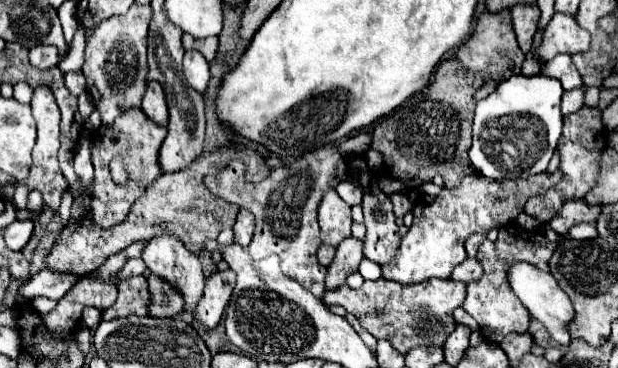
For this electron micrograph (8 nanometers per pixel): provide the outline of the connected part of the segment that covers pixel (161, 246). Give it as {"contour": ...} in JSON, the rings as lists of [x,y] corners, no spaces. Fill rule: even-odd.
{"contour":[[[162,235],[162,237],[150,239],[142,253],[142,259],[146,261],[146,267],[152,275],[156,275],[162,281],[166,281],[168,285],[172,285],[172,289],[184,297],[182,313],[190,313],[194,317],[196,305],[198,305],[198,301],[202,297],[202,289],[204,289],[204,273],[202,273],[200,259],[192,251],[188,251],[180,241],[176,241],[176,237],[172,237],[172,235]]]}

